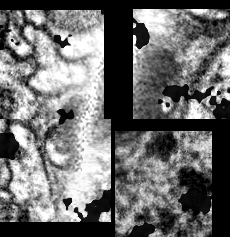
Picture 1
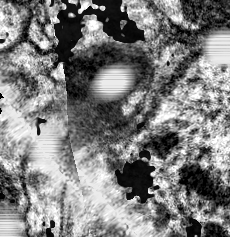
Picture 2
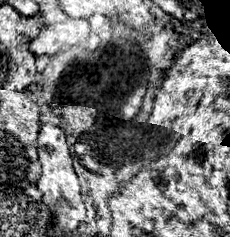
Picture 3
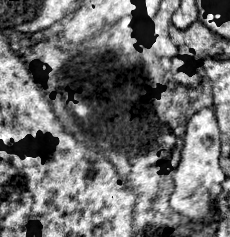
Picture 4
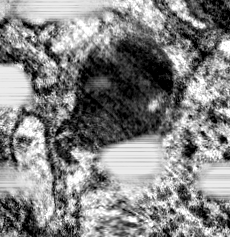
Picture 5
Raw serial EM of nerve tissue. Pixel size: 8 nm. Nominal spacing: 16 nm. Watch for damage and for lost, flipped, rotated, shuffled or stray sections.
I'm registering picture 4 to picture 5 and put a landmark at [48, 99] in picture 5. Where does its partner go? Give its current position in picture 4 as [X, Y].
[186, 94]

